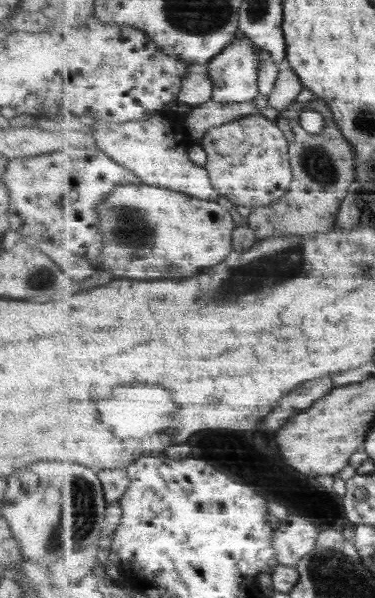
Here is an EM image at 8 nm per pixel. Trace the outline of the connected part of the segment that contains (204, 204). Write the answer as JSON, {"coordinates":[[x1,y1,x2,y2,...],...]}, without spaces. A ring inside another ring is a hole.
{"coordinates":[[137,183,120,185,98,207,101,235,105,237,102,251,103,270,113,273,115,278,131,279,183,279,201,275,205,269,221,265,234,252,234,234,238,228,231,211,217,201,209,201,173,191,154,184]]}

